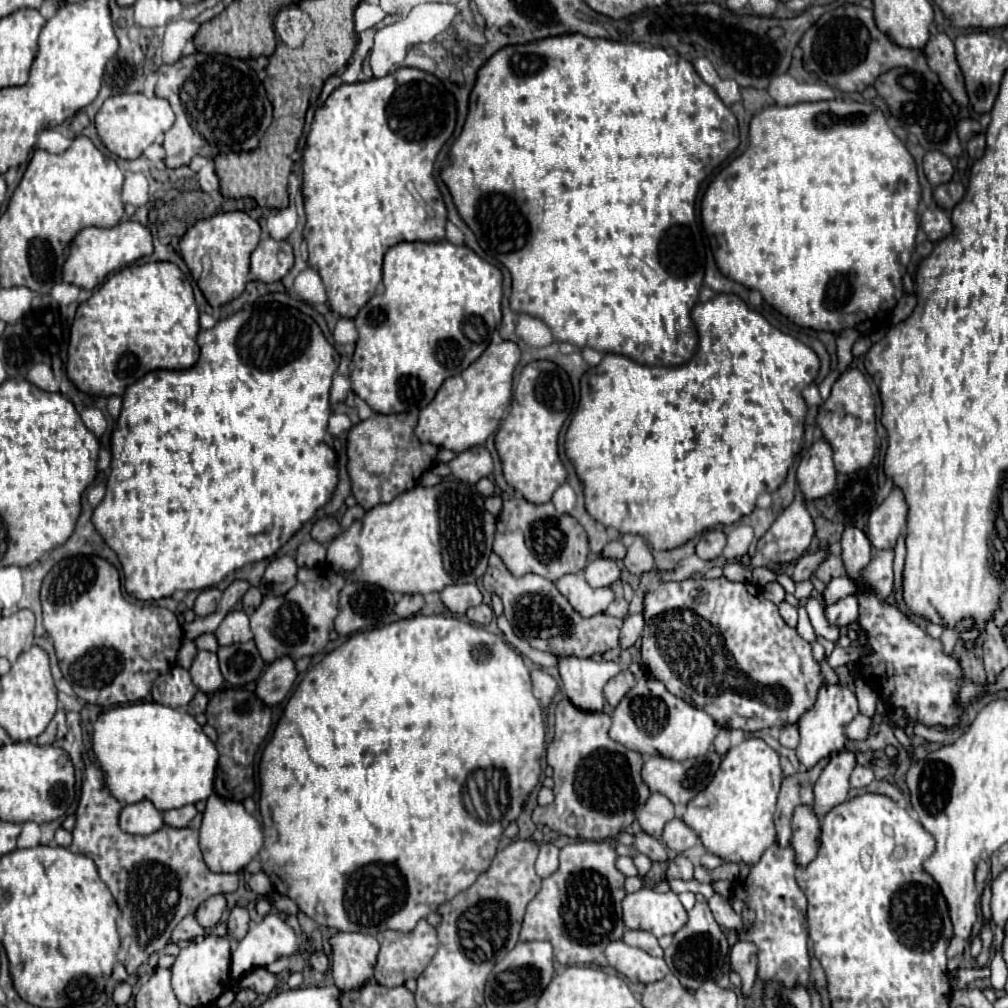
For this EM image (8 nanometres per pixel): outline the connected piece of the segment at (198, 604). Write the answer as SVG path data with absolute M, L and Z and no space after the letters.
M210 587L210 589L200 591L200 595L198 595L196 601L194 601L194 613L196 613L198 617L210 615L210 613L216 609L220 597L222 597L222 591L216 589L216 587Z

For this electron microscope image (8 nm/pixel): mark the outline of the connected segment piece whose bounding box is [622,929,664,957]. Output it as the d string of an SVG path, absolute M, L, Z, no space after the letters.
M628 929L624 933L622 941L628 943L628 945L632 945L632 947L640 947L640 949L644 949L646 953L650 953L654 957L662 957L664 955L662 947L658 945L658 939L652 933L648 933L648 931L630 931Z

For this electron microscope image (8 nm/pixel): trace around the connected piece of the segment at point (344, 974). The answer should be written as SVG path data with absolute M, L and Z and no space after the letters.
M338 933L330 943L334 947L334 983L342 991L364 987L364 983L374 975L376 955L380 949L376 937L364 933Z

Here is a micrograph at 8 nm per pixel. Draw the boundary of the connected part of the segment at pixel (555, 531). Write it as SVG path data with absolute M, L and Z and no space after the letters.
M514 493L510 499L504 501L502 511L496 517L494 553L516 577L534 573L544 579L556 581L562 575L580 573L586 567L590 549L586 531L574 517L558 513L552 503L534 505L528 503L522 495Z

